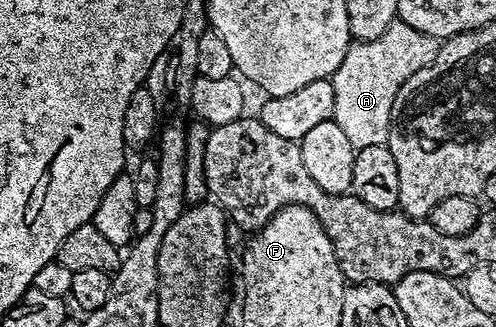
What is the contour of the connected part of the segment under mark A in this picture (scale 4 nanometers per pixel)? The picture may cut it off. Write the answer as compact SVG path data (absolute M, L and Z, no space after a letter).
M396 19L376 38L355 41L349 46L345 59L341 59L341 67L337 67L329 80L335 96L333 119L345 131L355 150L387 144L397 91L409 75L417 75L421 67L429 67L437 59L440 44L440 38L425 35L425 31L416 31L409 23Z

